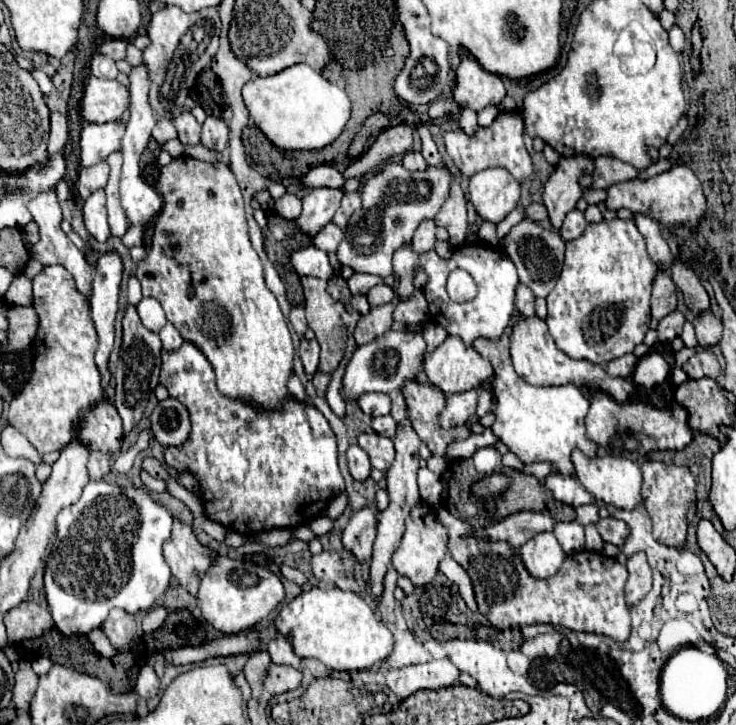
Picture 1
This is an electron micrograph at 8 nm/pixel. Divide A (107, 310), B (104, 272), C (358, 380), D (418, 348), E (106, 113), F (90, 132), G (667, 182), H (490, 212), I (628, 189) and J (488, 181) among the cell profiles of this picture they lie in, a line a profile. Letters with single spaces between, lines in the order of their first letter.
A B
C D
E
F
G I
H J

